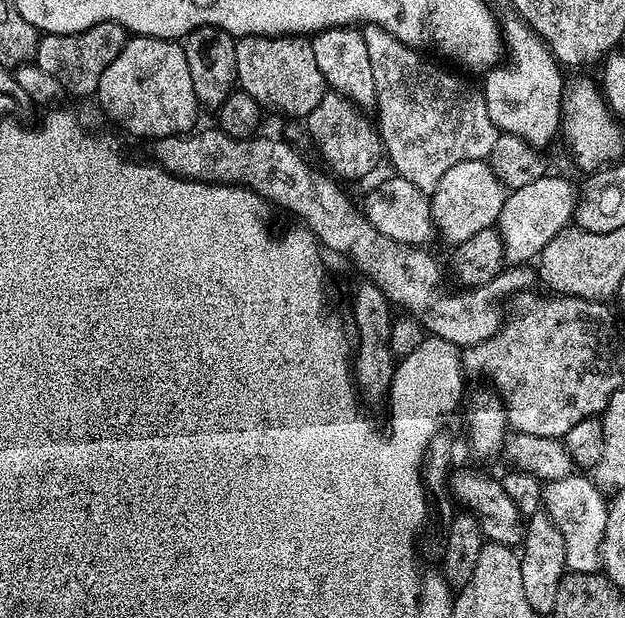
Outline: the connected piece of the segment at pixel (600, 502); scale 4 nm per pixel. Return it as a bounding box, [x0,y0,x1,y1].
[542,473,608,574]

